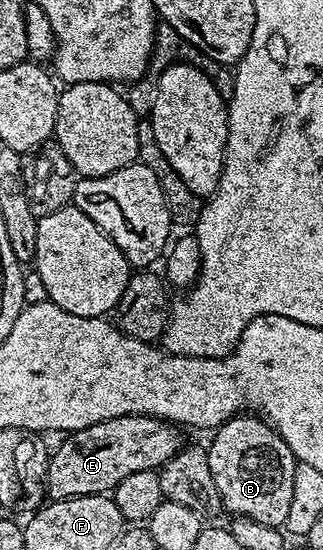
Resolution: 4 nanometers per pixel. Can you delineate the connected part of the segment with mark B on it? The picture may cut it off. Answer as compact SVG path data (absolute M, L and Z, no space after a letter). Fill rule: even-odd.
M238 413L226 419L216 428L214 435L217 436L214 437L213 444L208 444L207 450L211 477L215 477L215 489L219 489L222 508L226 512L234 511L234 516L250 519L267 527L280 528L281 522L290 518L289 510L293 500L293 477L290 468L295 463L291 449L287 449L283 437L264 419L253 413Z

